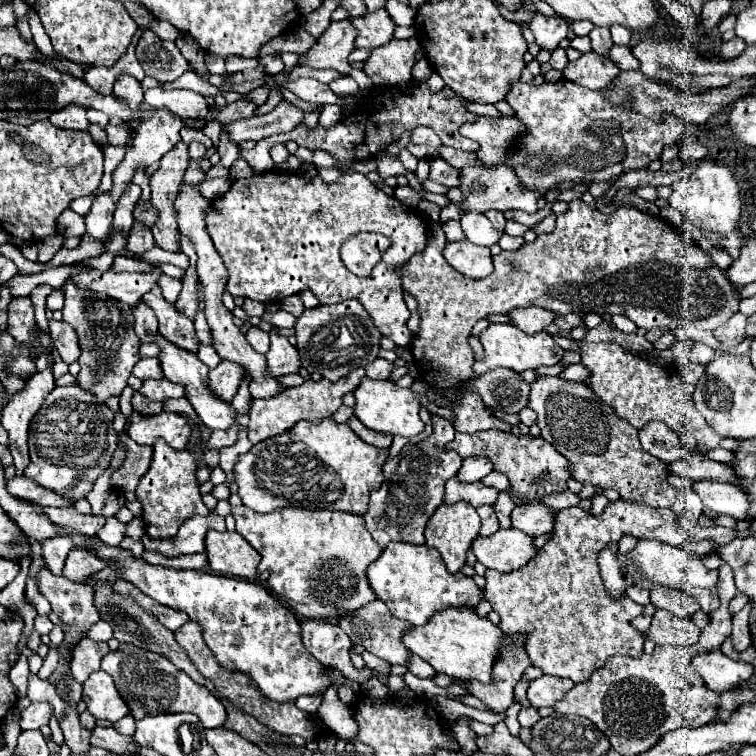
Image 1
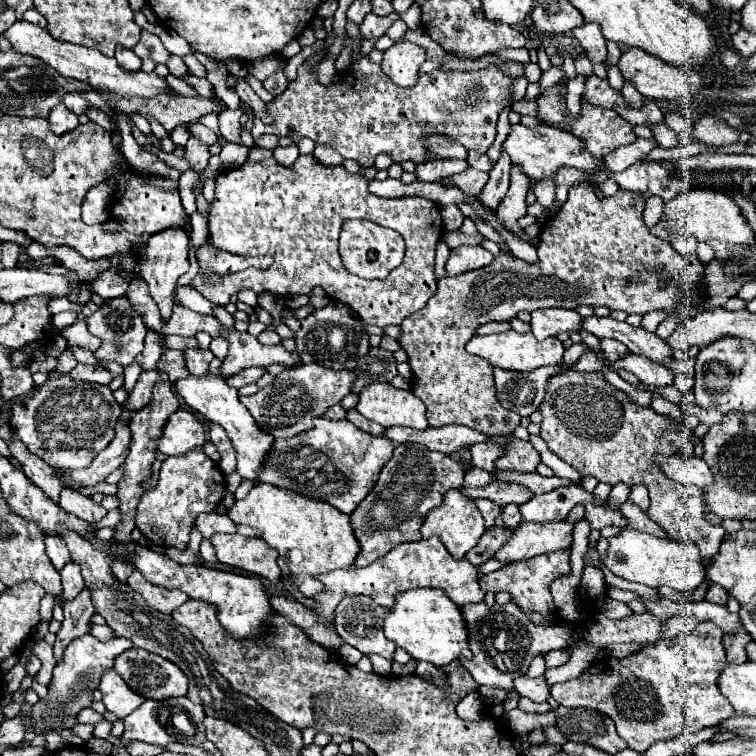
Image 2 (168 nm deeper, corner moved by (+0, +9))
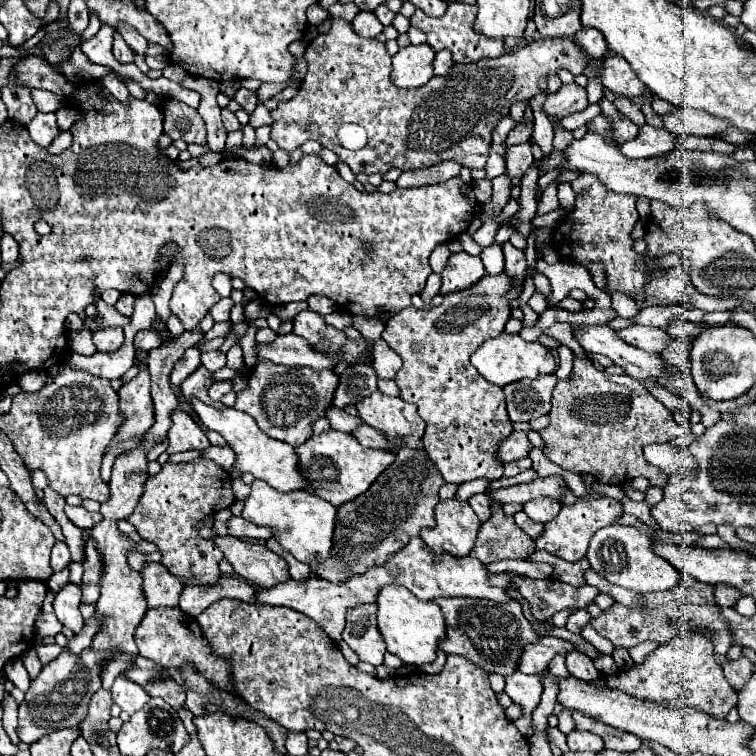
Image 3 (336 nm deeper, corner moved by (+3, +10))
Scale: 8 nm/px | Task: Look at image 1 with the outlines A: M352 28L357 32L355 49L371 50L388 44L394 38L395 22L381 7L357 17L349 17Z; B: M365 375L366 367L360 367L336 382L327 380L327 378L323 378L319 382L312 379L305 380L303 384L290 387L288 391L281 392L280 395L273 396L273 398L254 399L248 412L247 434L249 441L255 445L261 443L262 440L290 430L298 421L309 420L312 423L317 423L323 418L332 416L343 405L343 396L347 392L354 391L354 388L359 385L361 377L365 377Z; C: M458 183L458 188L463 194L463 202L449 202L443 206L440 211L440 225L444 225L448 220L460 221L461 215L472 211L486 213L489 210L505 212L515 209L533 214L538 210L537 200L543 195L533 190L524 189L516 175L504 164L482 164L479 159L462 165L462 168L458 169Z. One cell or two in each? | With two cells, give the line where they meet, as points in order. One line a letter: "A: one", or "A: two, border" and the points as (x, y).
A: one
B: one
C: one

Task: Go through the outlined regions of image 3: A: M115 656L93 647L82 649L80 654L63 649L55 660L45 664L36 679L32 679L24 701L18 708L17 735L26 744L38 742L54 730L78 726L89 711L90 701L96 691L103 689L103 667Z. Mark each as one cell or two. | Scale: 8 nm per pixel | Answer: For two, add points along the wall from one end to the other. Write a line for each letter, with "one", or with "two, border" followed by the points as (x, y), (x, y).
A: one

